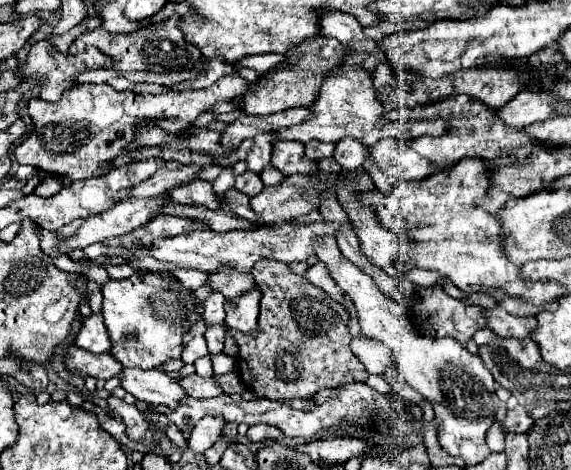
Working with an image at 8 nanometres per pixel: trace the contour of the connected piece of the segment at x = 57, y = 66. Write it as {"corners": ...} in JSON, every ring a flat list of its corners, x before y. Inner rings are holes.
{"corners":[[40,39,40,41,32,43,30,53,28,53,28,59,26,59,24,67,20,67,20,71,22,71,24,77,38,79,40,99,44,99,44,101,56,101,56,99,60,99,60,95,66,89,70,89,74,85,74,81,72,81,74,75,78,75,82,71,88,71,88,69,106,67,106,63,110,63,110,59,104,53,100,53,98,49,94,49,94,47,88,47,80,55,64,55,64,53,54,51,54,47,52,47,52,43,48,39]]}

